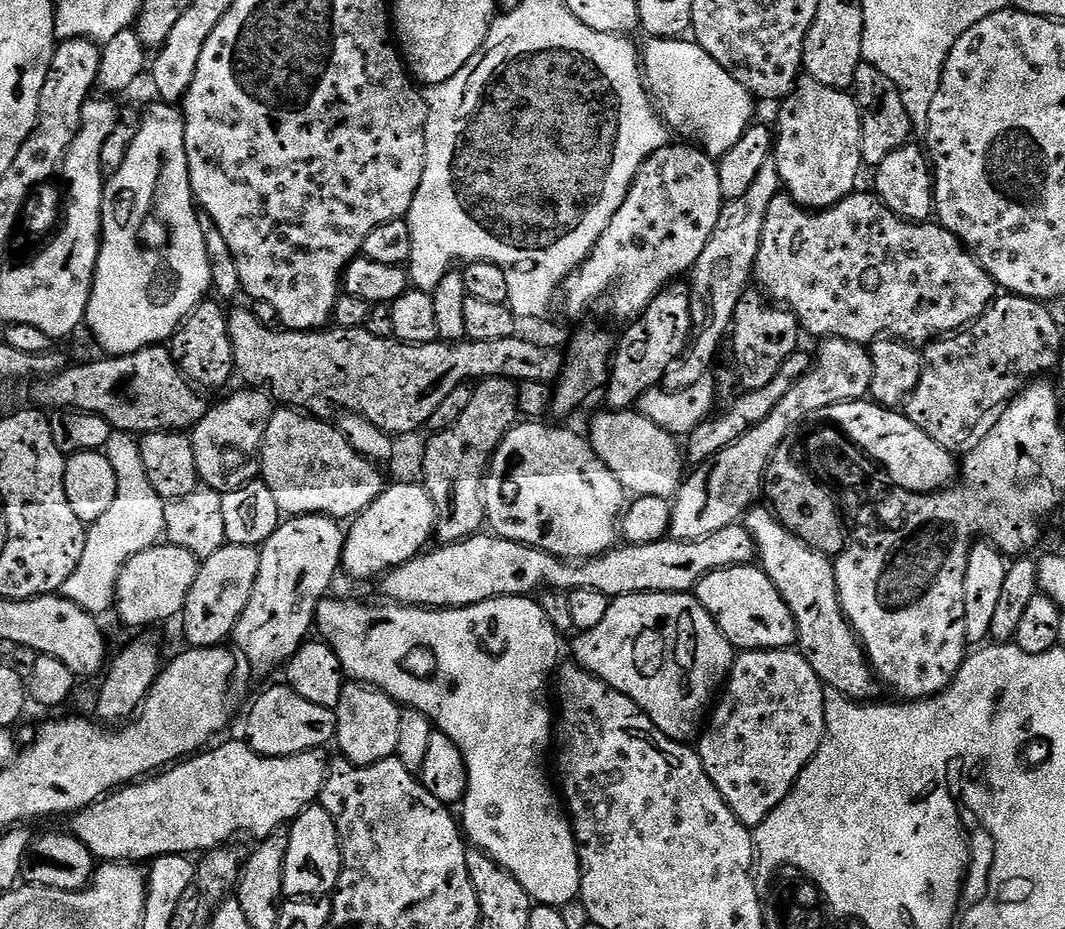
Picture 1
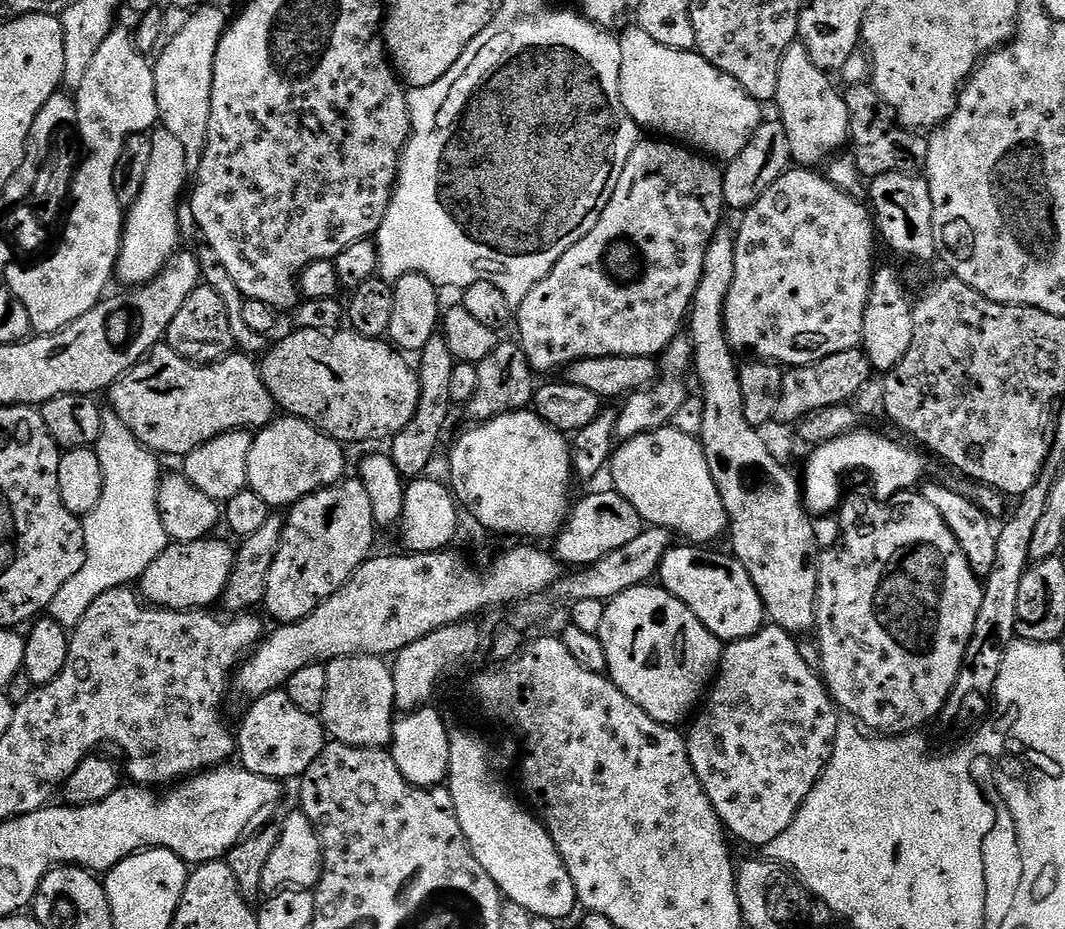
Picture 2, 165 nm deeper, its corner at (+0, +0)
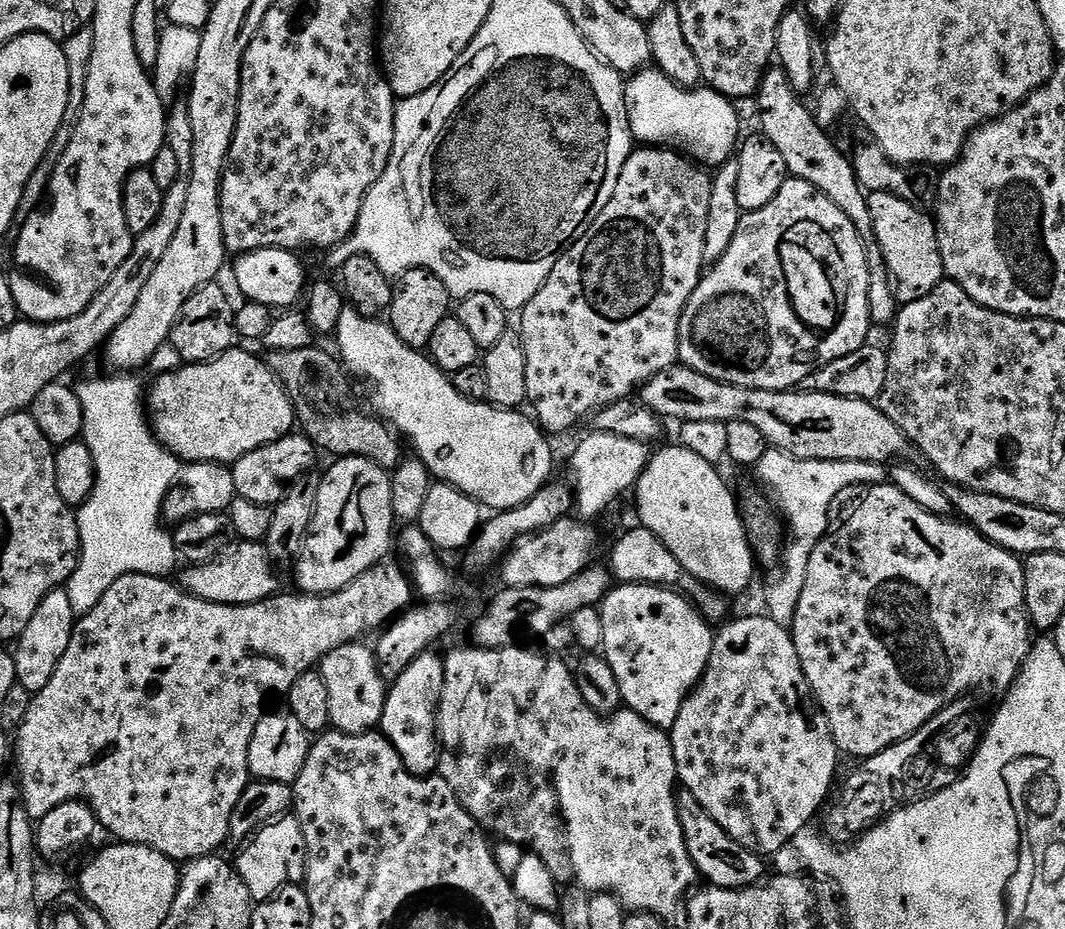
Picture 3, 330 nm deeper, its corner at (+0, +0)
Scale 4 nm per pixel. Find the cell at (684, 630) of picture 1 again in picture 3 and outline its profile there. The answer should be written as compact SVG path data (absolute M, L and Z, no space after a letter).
M620 584L613 587L608 595L604 597L602 603L599 605L600 613L602 614L602 630L604 631L604 647L602 655L605 660L610 662L610 670L614 670L614 678L618 678L618 686L620 687L621 701L631 711L637 712L642 718L646 718L646 722L650 722L654 726L671 730L674 722L678 718L678 710L682 710L684 699L689 696L692 689L700 683L700 679L704 676L704 671L708 665L710 658L710 650L712 649L712 642L714 639L714 632L709 621L705 620L699 612L696 611L691 600L687 596L681 594L679 591L673 590L668 586L657 586L654 584Z

